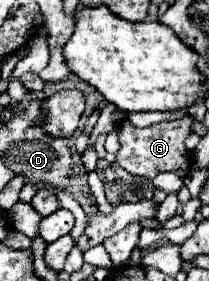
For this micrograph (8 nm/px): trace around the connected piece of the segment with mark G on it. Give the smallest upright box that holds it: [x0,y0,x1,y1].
[115,115,193,179]

